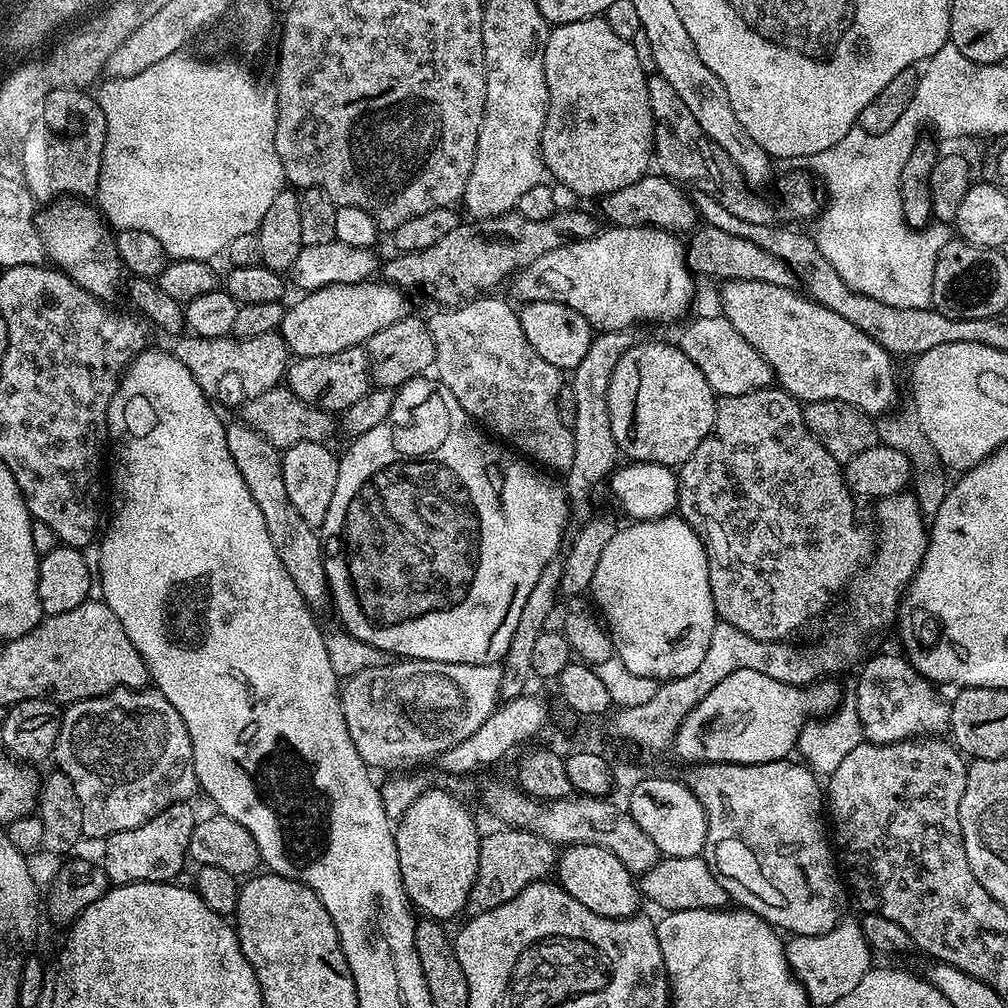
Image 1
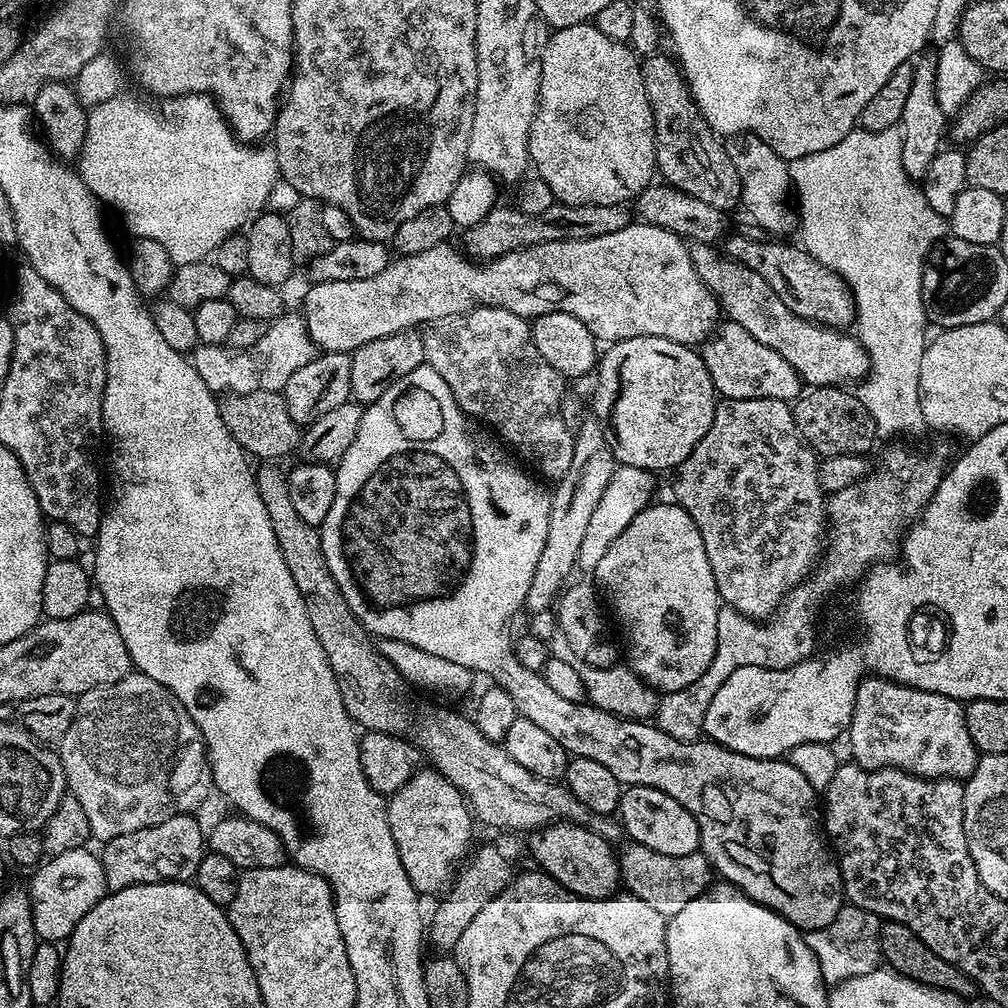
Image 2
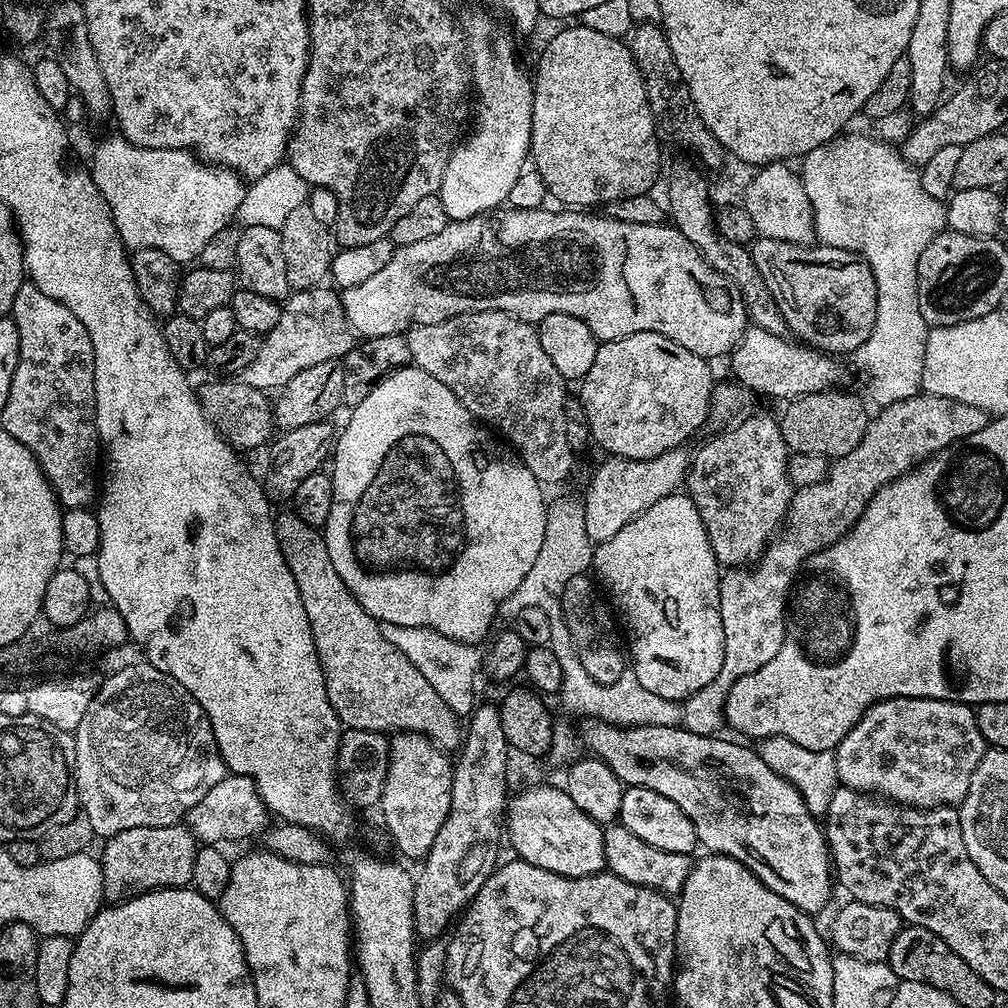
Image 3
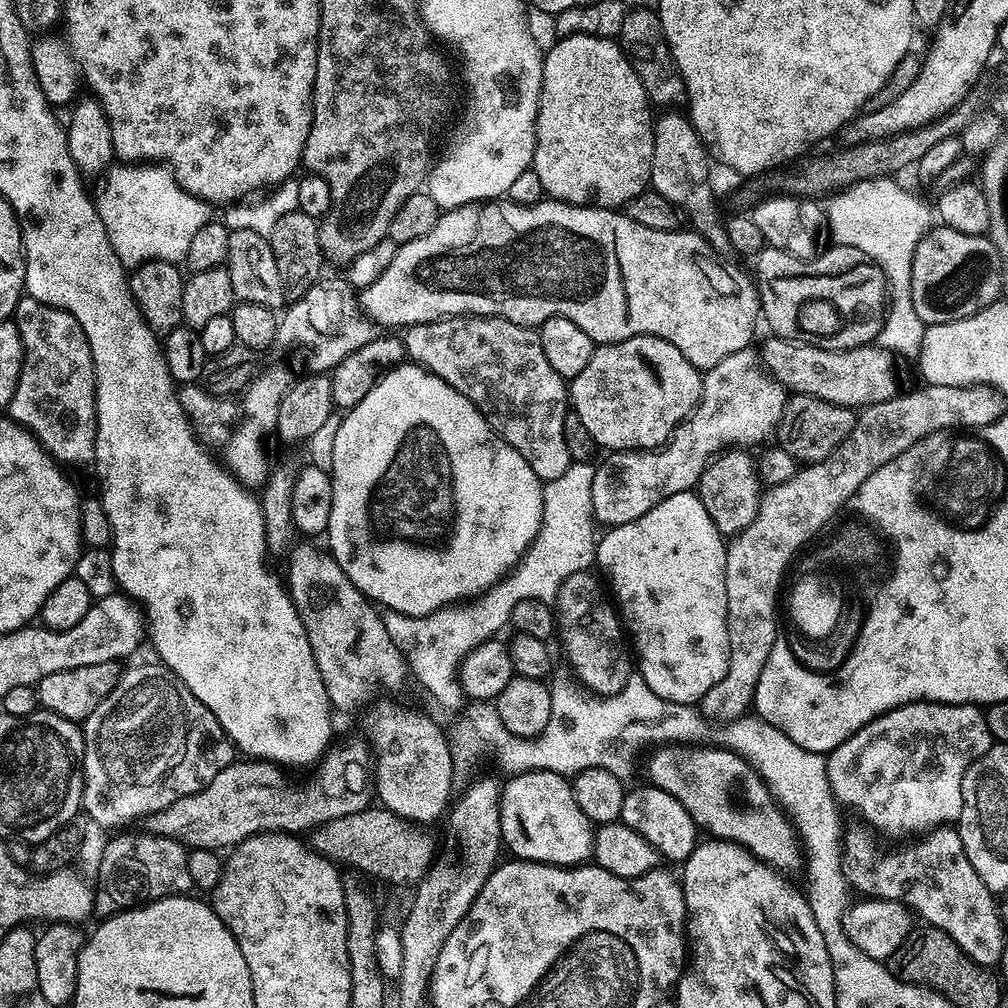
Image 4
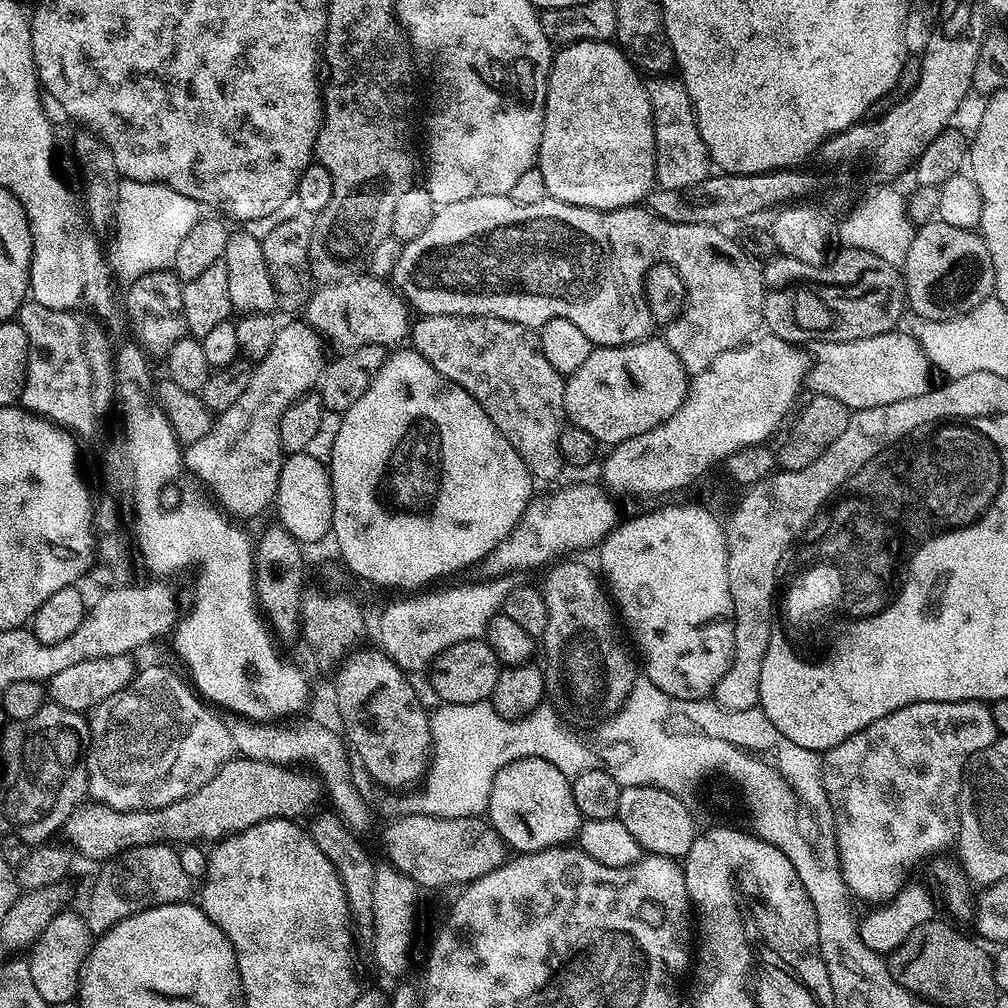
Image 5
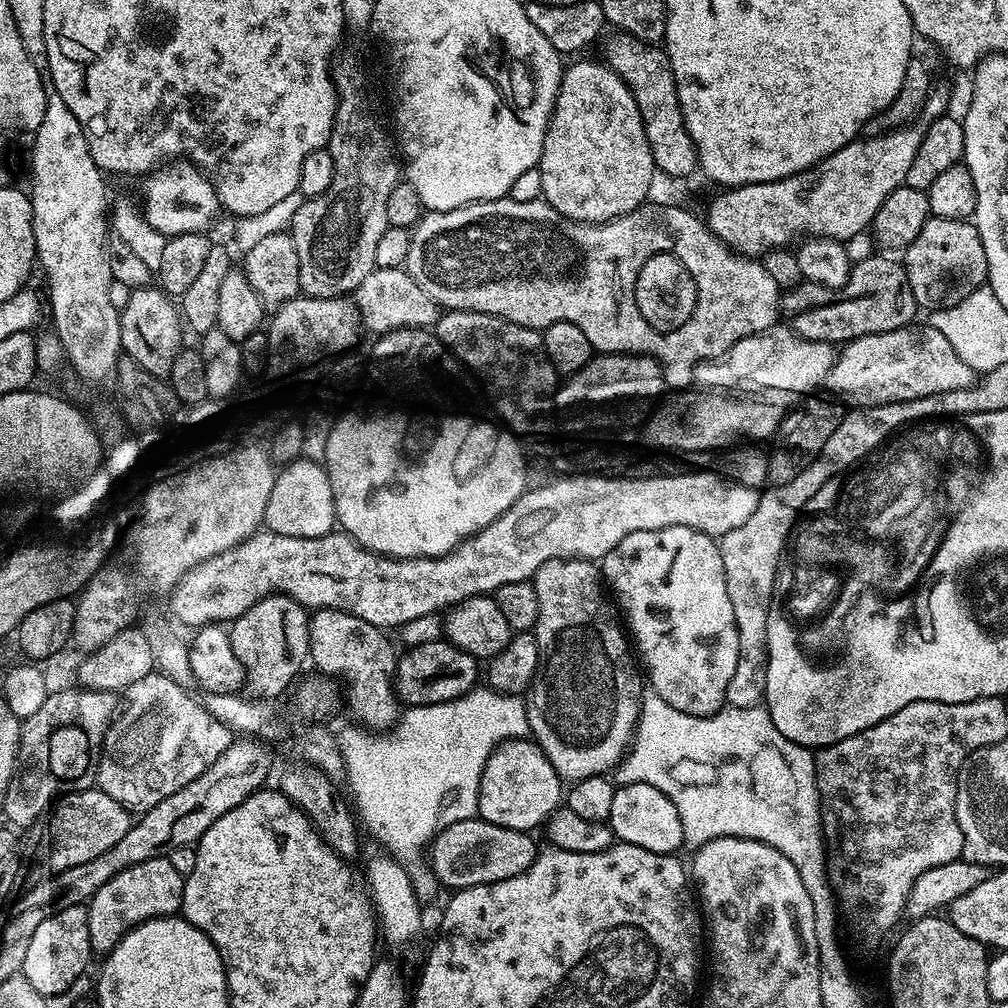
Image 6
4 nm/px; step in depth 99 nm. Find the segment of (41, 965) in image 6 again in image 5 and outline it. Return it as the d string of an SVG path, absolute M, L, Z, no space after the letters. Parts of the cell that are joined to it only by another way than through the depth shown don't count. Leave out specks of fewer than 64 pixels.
M65 910L55 916L42 930L27 957L30 966L30 978L34 978L34 986L38 994L49 1006L58 1006L62 1002L76 1000L80 991L80 973L84 970L84 962L88 959L88 952L92 949L94 937L88 929L88 924L79 911Z

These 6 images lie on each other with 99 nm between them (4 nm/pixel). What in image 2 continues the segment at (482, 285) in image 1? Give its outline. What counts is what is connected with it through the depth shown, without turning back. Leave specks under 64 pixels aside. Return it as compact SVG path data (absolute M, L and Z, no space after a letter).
M557 202L550 206L550 210L546 210L542 214L526 214L515 206L500 207L493 207L492 211L486 214L486 218L482 218L482 222L478 222L474 227L463 229L464 244L462 243L462 248L469 257L480 262L487 262L507 252L542 242L598 238L602 234L614 234L614 230L622 230L634 220L633 213L623 204L598 206L597 204Z

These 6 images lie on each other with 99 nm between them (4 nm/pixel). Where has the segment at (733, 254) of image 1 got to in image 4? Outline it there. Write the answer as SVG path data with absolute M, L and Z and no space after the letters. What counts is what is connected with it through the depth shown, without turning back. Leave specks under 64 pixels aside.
M836 244L828 246L821 251L820 255L815 256L813 260L799 260L790 254L786 254L777 248L765 246L754 257L756 264L756 272L754 271L754 279L756 282L756 290L760 293L760 311L762 313L763 323L768 323L768 332L773 336L780 336L784 340L791 340L801 344L812 344L816 348L825 348L831 352L845 352L851 348L862 348L871 345L873 341L879 337L882 326L884 325L884 316L888 313L888 304L890 301L890 289L886 274L882 274L882 270L873 260L869 260L866 254L862 254L862 250L854 250L854 246L846 246L845 244Z

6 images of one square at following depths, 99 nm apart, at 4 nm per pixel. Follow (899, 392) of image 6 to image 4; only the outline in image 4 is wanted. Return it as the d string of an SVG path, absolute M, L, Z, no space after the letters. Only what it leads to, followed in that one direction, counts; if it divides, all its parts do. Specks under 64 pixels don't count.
M769 335L767 339L762 351L763 365L789 393L822 398L853 410L863 410L869 404L886 402L897 395L896 364L892 361L893 353L886 348L865 346L831 352L812 344L795 344L780 336Z

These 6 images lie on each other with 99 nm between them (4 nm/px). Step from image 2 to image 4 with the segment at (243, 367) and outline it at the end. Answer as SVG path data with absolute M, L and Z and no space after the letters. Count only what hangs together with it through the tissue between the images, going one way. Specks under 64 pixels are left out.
M344 278L317 280L313 288L306 290L301 300L291 301L287 305L283 315L278 320L277 341L281 345L292 344L295 340L305 344L312 351L308 356L308 364L312 367L309 369L316 374L331 373L347 355L366 346L378 336L376 321L361 307L357 293Z

